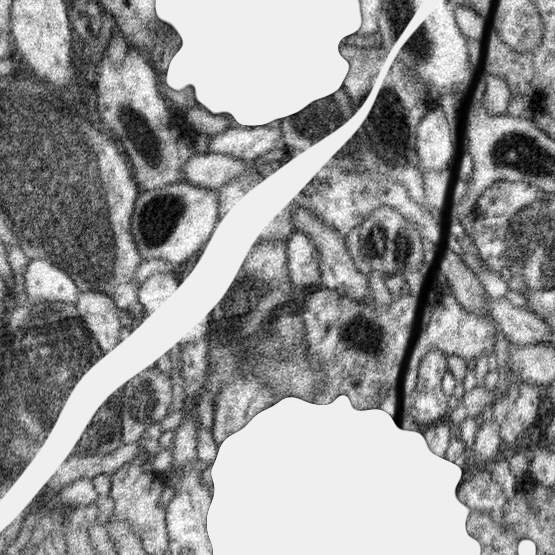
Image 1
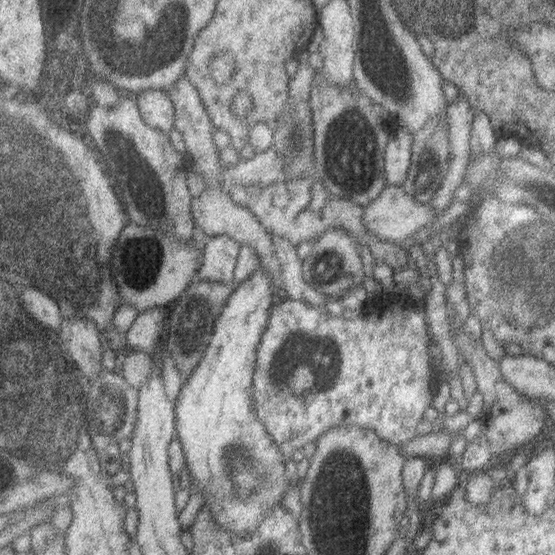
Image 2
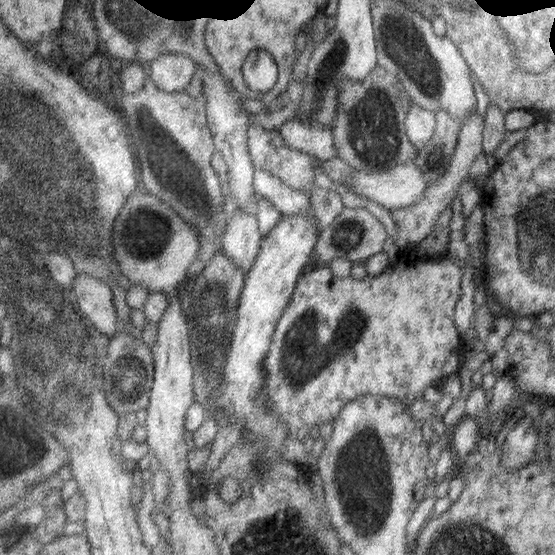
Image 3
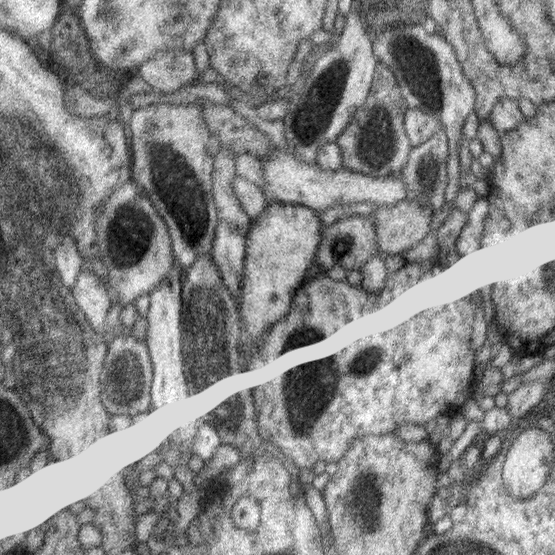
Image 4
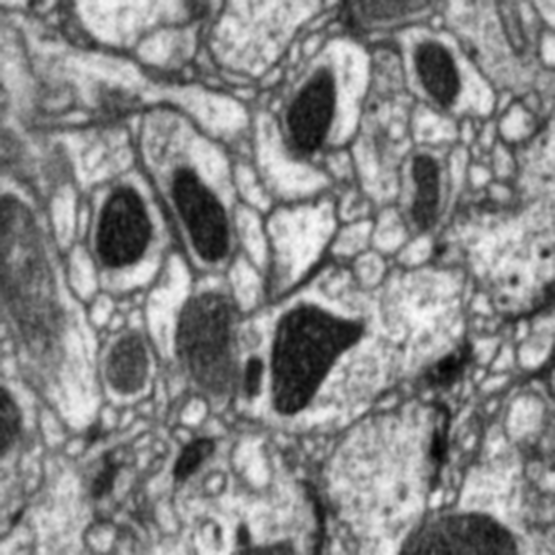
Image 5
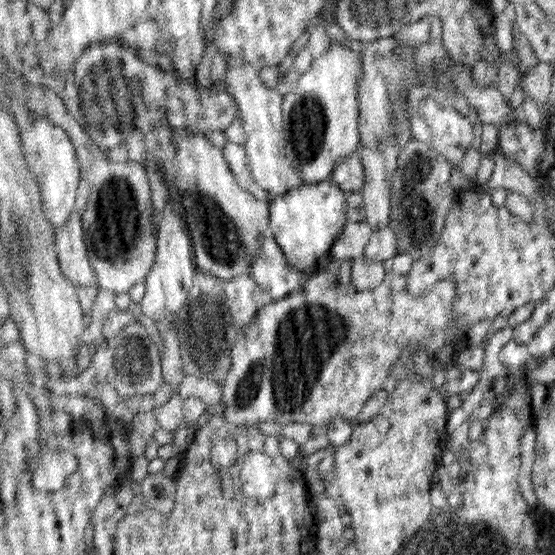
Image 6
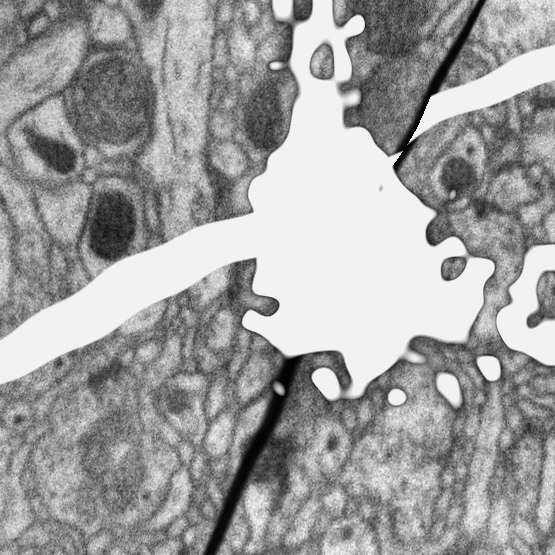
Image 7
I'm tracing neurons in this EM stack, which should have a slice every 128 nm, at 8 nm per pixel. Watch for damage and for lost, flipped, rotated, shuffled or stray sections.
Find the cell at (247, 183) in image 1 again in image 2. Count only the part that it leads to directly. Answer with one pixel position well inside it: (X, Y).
(220, 261)

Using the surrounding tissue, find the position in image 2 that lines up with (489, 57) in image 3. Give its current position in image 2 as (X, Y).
(478, 79)

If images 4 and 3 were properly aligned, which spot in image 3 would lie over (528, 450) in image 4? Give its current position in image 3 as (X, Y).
(523, 422)

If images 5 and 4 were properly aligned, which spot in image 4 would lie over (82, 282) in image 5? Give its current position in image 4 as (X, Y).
(84, 293)

